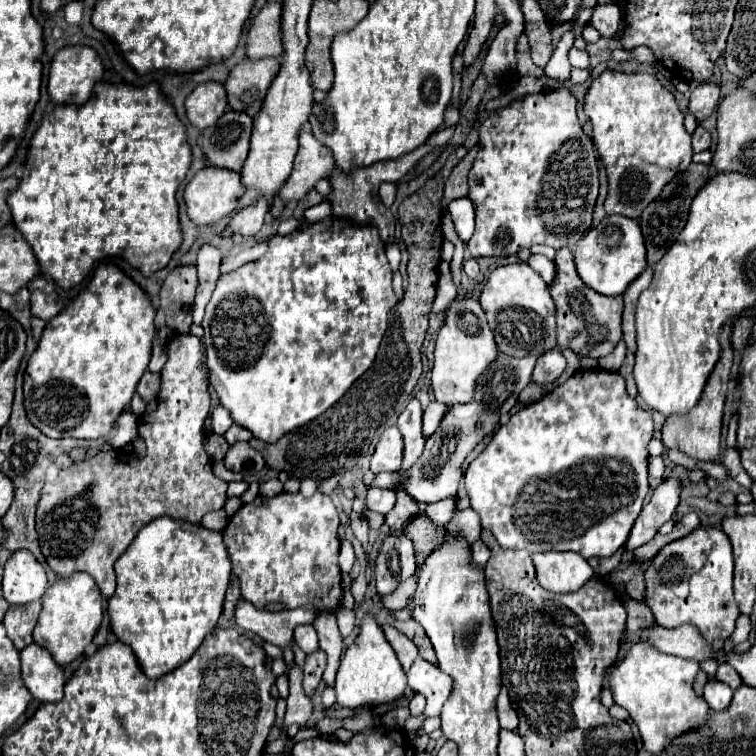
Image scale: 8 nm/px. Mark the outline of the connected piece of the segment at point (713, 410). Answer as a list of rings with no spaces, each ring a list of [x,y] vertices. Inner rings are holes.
[[[726,324],[720,334],[722,344],[722,356],[718,360],[718,366],[714,366],[710,380],[706,382],[706,388],[698,400],[698,404],[686,412],[686,414],[674,414],[668,416],[662,428],[662,442],[666,448],[678,448],[680,452],[686,452],[688,456],[694,456],[698,460],[718,460],[720,458],[720,434],[722,434],[722,408],[726,398],[726,388],[730,380],[730,366],[732,366],[732,344],[730,344],[732,324]]]

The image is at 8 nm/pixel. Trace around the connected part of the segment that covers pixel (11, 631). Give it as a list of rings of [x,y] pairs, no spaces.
[[[40,602],[14,604],[14,606],[8,608],[2,624],[4,624],[6,632],[8,632],[8,638],[14,642],[14,646],[18,650],[32,644],[32,630],[36,626],[40,608],[42,608]]]

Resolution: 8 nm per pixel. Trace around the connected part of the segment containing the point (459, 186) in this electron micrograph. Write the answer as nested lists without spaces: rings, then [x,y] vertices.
[[[474,146],[472,150],[468,150],[468,154],[462,158],[462,162],[460,162],[460,164],[452,170],[452,174],[448,176],[446,186],[444,186],[442,210],[446,210],[446,206],[448,206],[452,200],[468,194],[468,172],[470,172],[470,168],[472,168],[472,162],[474,162],[476,152],[478,152],[478,146]]]

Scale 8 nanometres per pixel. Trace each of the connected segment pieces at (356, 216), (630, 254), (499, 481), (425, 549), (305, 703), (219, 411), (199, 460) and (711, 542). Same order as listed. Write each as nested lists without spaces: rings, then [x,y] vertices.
[[[446,128],[440,134],[432,134],[420,148],[416,148],[410,154],[400,156],[398,160],[386,160],[386,162],[376,162],[372,166],[356,166],[350,172],[342,172],[338,166],[334,166],[332,174],[330,174],[330,194],[328,200],[332,202],[332,210],[336,216],[346,216],[350,220],[358,220],[360,224],[372,222],[374,226],[378,226],[382,240],[394,240],[394,216],[390,212],[390,208],[386,208],[378,196],[378,186],[386,180],[400,180],[422,156],[426,156],[428,152],[432,152],[438,146],[444,146],[448,142],[448,138],[452,136],[454,128]]]
[[[620,214],[606,216],[600,224],[592,226],[590,232],[576,244],[574,262],[582,282],[604,296],[622,296],[626,288],[646,268],[646,248],[642,244],[642,232],[638,220],[630,220]]]
[[[578,370],[574,376],[570,376],[562,386],[552,390],[546,398],[540,402],[524,406],[520,412],[516,412],[508,424],[500,426],[490,444],[470,462],[466,472],[466,490],[470,496],[470,506],[480,514],[482,528],[490,530],[496,540],[510,550],[528,550],[528,552],[544,552],[544,550],[572,550],[582,554],[584,558],[590,556],[612,556],[618,548],[624,546],[624,542],[630,536],[632,524],[638,518],[644,498],[648,494],[648,442],[652,440],[654,432],[654,420],[648,410],[644,410],[634,398],[626,392],[626,380],[620,372],[608,372],[608,370]]]
[[[418,514],[406,528],[404,528],[406,536],[410,536],[410,540],[414,542],[414,550],[416,550],[416,562],[420,564],[422,558],[426,558],[426,554],[430,552],[430,548],[434,548],[434,544],[440,544],[444,540],[444,526],[432,524],[428,520],[428,516]]]
[[[294,664],[288,670],[288,678],[290,678],[290,696],[288,696],[288,708],[286,708],[286,716],[284,716],[284,726],[288,728],[294,722],[304,726],[308,722],[308,718],[312,716],[312,702],[302,690],[302,668]]]
[[[216,406],[214,408],[214,412],[212,412],[212,432],[216,432],[216,434],[224,434],[226,432],[226,428],[230,428],[230,424],[232,424],[234,420],[232,420],[232,416],[230,416],[230,412],[224,408],[224,406]]]
[[[178,332],[172,334],[168,344],[168,362],[162,368],[158,408],[142,414],[138,420],[138,434],[146,444],[144,458],[128,458],[128,454],[116,448],[108,452],[100,450],[96,456],[60,470],[54,482],[44,484],[36,512],[38,542],[48,566],[60,578],[66,578],[74,572],[86,572],[98,584],[102,596],[110,598],[116,590],[114,562],[126,552],[142,526],[158,516],[200,524],[204,514],[224,508],[228,484],[214,476],[212,460],[204,450],[204,420],[210,414],[210,390],[202,362],[204,346],[198,336]]]
[[[698,526],[684,538],[666,544],[650,560],[644,572],[644,602],[662,628],[694,624],[708,642],[714,638],[728,638],[734,632],[736,618],[740,616],[732,592],[732,576],[734,558],[728,536],[720,528]]]

